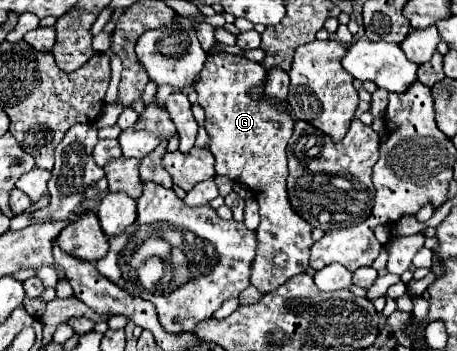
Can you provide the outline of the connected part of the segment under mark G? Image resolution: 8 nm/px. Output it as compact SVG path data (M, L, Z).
M223 52L223 54L209 54L207 56L207 62L199 74L197 84L195 84L195 92L199 96L197 104L201 104L205 110L205 130L211 136L209 150L215 156L215 172L249 186L255 194L255 200L259 202L261 222L259 222L259 228L255 230L257 250L255 250L255 260L251 264L251 284L261 294L267 294L267 292L273 292L275 288L279 288L281 284L285 284L289 278L303 274L309 268L309 248L313 244L313 240L311 240L313 228L311 228L311 224L307 224L303 218L299 218L291 210L291 204L287 198L287 188L285 188L285 180L287 180L285 148L287 148L287 142L293 134L291 108L287 102L275 102L267 96L261 96L259 100L255 100L251 96L251 90L263 88L263 84L267 84L267 70L259 62Z

